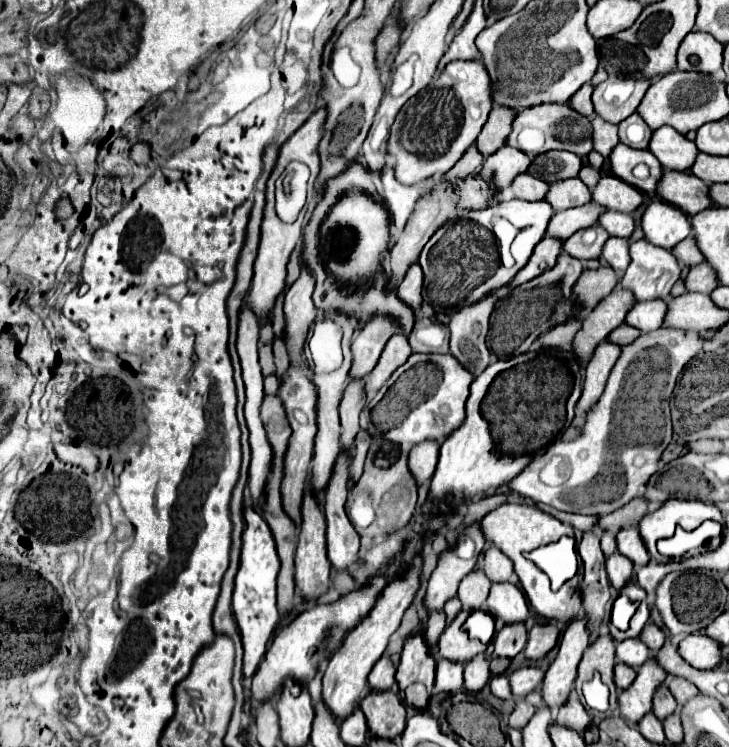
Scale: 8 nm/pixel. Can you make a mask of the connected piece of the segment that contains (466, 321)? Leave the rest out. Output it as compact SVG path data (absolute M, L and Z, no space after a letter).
M508 286L498 288L478 300L468 308L460 308L460 312L450 314L450 352L466 366L474 376L480 376L484 368L490 364L490 352L486 348L488 320L494 310L494 304L504 296Z

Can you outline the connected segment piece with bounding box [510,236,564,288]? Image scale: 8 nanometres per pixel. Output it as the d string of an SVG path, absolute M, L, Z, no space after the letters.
M544 236L542 242L534 248L534 254L530 256L528 264L526 264L526 266L524 266L524 268L514 276L514 280L512 280L510 286L516 288L516 286L520 286L520 284L524 284L524 282L528 282L528 280L540 276L542 272L554 268L556 258L560 256L562 244L564 244L564 240L560 240L560 238Z

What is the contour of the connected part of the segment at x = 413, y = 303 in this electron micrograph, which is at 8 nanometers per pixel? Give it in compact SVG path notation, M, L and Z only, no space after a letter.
M418 263L410 266L402 284L398 286L398 296L414 310L420 312L422 304L422 290L424 288L424 274Z

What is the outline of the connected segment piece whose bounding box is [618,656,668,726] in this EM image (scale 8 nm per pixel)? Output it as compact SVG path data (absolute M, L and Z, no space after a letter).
M650 656L650 660L638 668L636 680L626 690L620 692L618 696L620 712L630 726L636 726L640 718L652 710L652 696L656 688L664 684L666 678L668 672L660 668L656 656Z

